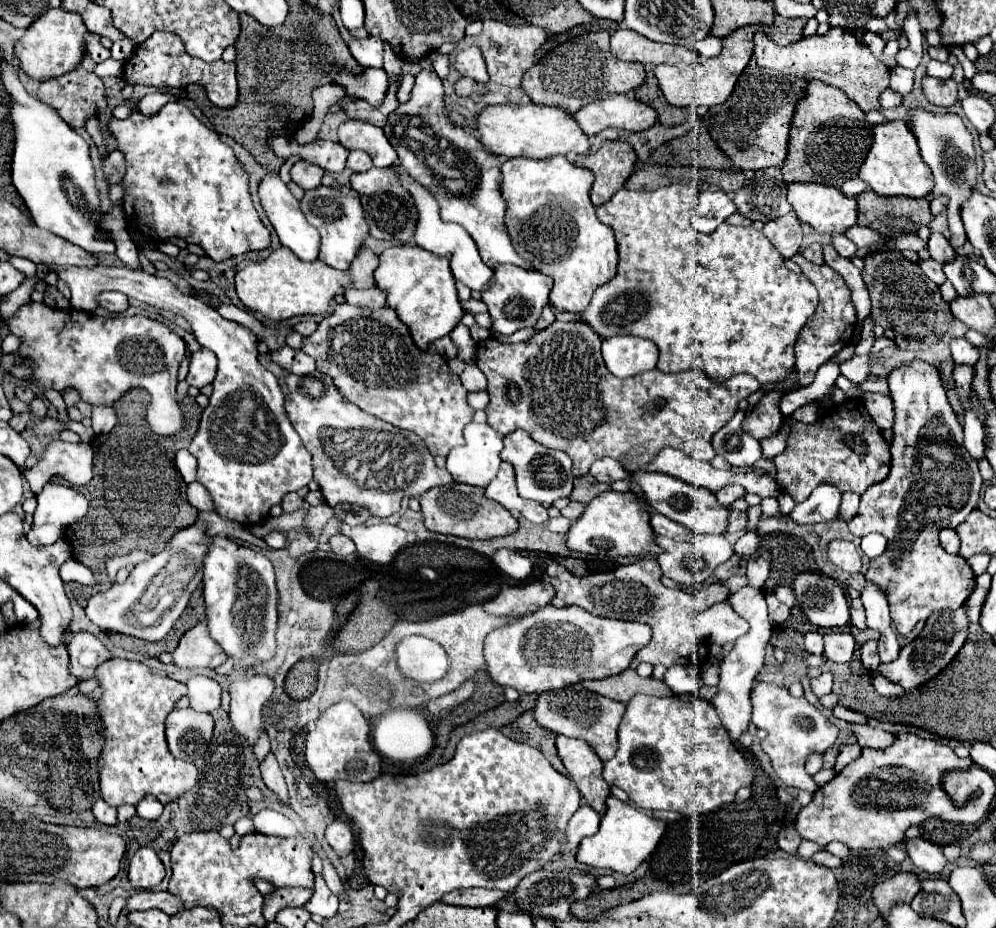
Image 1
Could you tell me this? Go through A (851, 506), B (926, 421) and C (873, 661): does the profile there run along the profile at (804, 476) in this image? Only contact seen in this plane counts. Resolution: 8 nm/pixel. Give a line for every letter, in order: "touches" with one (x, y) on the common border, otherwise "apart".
A: touches (852, 491)
B: touches (887, 473)
C: apart

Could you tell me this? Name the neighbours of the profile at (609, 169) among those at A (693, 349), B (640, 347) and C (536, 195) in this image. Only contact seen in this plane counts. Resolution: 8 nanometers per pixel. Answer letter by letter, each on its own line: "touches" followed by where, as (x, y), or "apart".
A: touches (609, 199)
B: apart
C: touches (592, 182)

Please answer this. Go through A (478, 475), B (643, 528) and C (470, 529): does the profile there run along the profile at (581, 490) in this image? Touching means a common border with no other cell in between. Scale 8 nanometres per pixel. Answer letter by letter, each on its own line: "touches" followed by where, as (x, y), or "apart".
A: apart
B: touches (597, 495)
C: apart

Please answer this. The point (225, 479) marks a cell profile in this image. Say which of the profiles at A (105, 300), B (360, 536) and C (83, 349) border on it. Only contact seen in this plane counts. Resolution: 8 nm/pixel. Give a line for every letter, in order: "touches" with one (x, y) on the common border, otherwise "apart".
A: touches (113, 290)
B: apart
C: touches (82, 310)

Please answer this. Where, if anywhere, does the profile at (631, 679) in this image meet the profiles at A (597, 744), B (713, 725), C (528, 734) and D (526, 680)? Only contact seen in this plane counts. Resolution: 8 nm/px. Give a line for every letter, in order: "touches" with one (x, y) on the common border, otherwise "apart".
A: touches (602, 695)
B: touches (648, 694)
C: apart
D: touches (605, 677)

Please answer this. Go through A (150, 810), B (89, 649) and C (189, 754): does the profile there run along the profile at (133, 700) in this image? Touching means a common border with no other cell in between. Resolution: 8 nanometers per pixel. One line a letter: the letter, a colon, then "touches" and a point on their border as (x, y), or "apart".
A: touches (153, 796)
B: touches (99, 665)
C: touches (167, 743)

